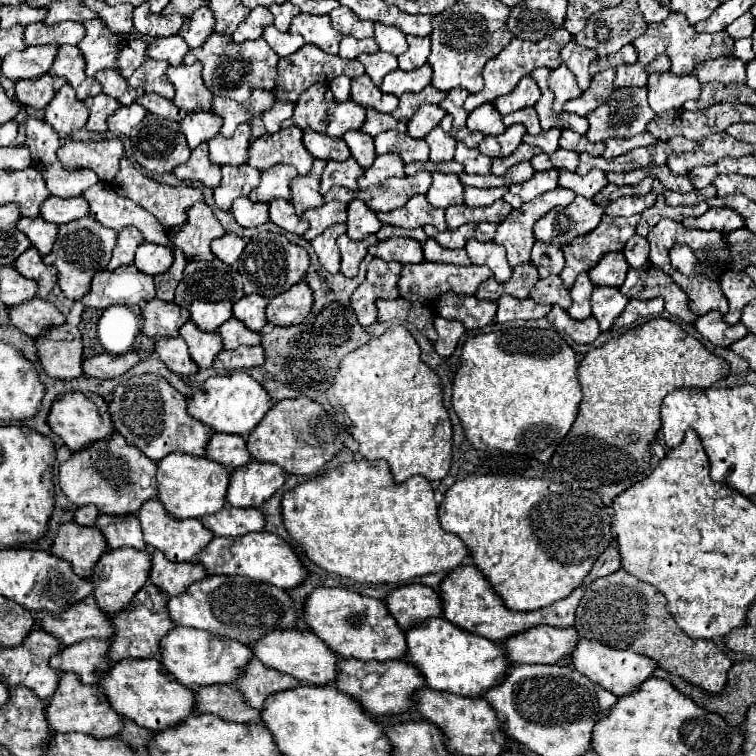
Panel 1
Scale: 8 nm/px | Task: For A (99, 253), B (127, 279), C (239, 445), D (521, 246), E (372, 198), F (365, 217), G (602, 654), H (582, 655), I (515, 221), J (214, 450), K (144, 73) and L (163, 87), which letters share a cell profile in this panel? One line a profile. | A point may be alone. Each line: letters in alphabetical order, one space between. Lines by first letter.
A
B
C J
D I
E
F
G H
K L

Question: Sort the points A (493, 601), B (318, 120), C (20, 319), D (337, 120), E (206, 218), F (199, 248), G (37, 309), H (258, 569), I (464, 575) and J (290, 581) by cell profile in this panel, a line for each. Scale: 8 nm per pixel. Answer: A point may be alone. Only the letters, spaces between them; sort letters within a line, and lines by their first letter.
A I
B
C G
D
E F
H J

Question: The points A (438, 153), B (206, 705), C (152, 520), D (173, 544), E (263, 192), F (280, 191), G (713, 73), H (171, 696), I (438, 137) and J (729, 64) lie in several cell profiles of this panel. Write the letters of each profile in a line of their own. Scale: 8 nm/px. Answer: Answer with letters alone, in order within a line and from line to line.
A I
B
C D
E F
G J
H

